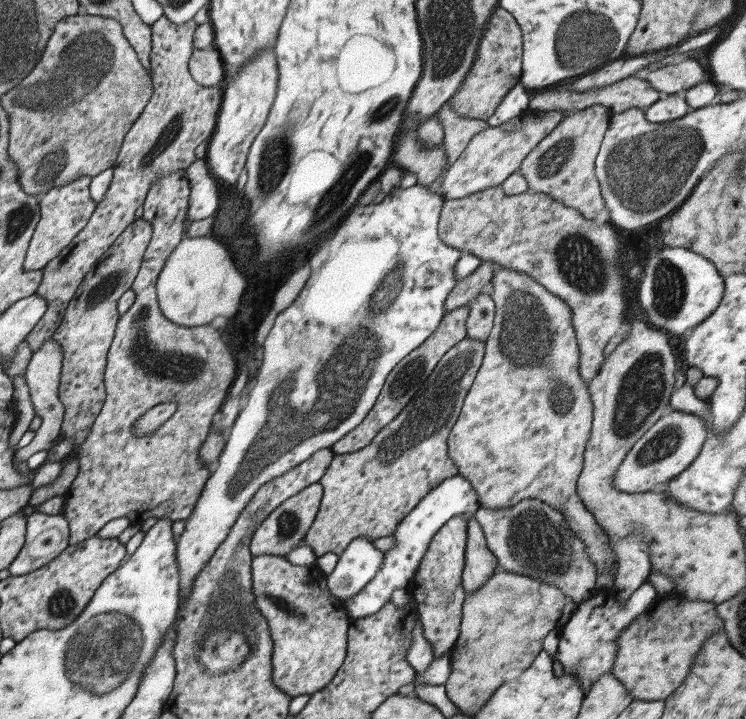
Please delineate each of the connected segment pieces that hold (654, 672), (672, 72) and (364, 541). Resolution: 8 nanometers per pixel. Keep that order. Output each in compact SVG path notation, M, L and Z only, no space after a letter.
M673 593L658 595L650 608L644 609L630 626L616 637L616 654L611 669L613 675L636 700L665 701L690 674L702 650L702 644L712 634L724 631L724 619L712 601L688 600Z
M686 58L678 64L666 65L654 71L650 71L643 77L646 82L650 83L650 86L652 86L654 90L658 90L658 92L667 96L676 95L678 90L688 90L689 88L700 84L702 81L706 80L707 72L696 58Z
M360 536L349 542L326 582L332 596L345 602L356 596L368 584L384 563L384 552L374 546L374 540Z

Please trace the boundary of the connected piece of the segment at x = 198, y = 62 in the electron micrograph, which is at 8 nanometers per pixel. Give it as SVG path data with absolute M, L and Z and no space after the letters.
M214 47L194 49L189 60L189 69L194 80L202 86L223 85L228 78L220 53Z

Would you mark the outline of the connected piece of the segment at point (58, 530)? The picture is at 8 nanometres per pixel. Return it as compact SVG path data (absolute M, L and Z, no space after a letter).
M30 509L25 543L7 568L12 576L25 575L52 561L69 545L69 522L63 514L50 515Z

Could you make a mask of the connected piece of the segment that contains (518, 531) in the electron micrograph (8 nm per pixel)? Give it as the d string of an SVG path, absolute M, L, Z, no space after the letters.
M524 499L508 508L480 507L472 516L482 526L487 547L504 570L552 584L577 605L596 592L596 565L586 553L586 543L572 532L558 509L538 499Z

